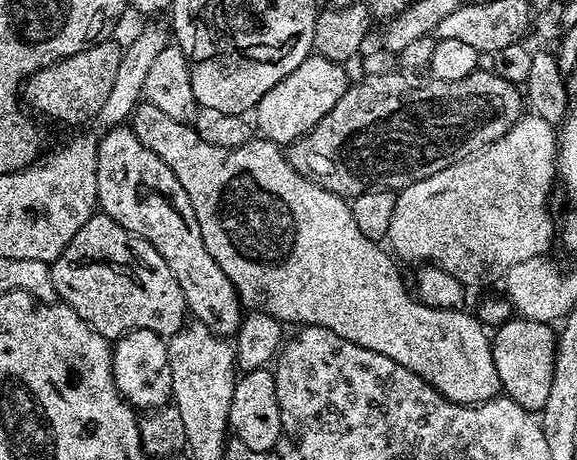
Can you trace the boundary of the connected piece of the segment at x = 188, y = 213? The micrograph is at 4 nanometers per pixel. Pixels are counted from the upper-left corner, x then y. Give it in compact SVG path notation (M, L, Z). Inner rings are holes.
M110 126L105 129L106 133L101 133L98 142L98 161L96 162L96 194L98 195L98 208L101 215L112 218L124 230L144 238L168 262L176 282L180 282L180 290L184 290L186 307L189 315L197 323L208 326L215 336L230 338L237 333L244 317L244 305L236 294L236 286L228 279L228 274L220 270L216 258L208 254L208 246L200 234L200 222L196 222L196 210L192 210L192 198L188 198L188 193L184 191L184 186L180 186L180 178L140 138L136 138L133 127L130 126Z

